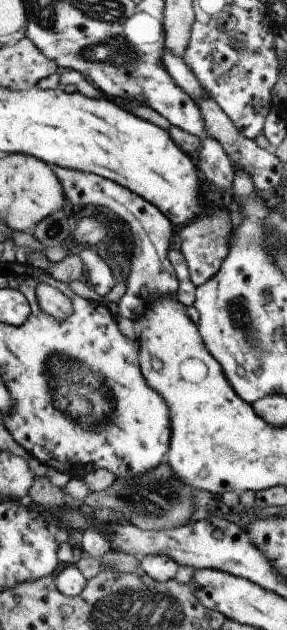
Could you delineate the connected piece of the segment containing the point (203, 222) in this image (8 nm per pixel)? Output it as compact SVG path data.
M225 206L213 210L207 216L204 214L203 217L199 217L179 230L178 235L181 238L179 251L185 258L191 282L195 286L203 284L219 270L223 259L228 253L229 232L231 232L230 218L228 217L228 210Z

